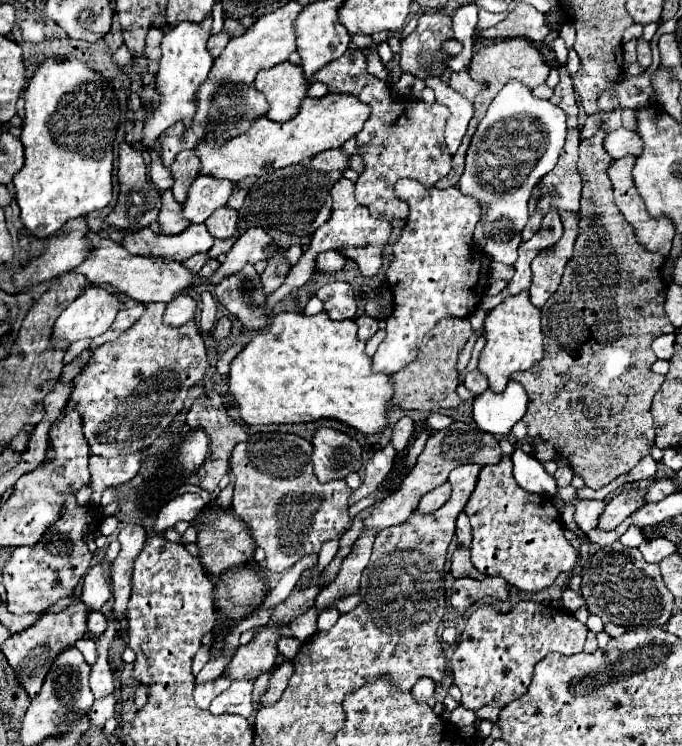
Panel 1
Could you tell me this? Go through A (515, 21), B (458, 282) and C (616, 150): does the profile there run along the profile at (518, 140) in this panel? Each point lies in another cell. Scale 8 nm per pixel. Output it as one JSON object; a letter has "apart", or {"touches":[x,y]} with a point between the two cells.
{"A":"apart","B":{"touches":[469,195]},"C":"apart"}

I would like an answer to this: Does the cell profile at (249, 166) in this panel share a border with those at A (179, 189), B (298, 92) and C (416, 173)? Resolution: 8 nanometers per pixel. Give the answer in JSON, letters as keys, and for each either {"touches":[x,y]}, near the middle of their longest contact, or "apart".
{"A":{"touches":[199,161]},"B":{"touches":[291,118]},"C":{"touches":[358,100]}}

